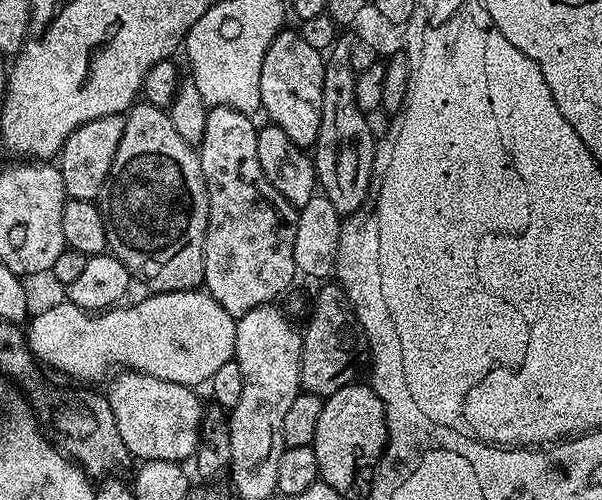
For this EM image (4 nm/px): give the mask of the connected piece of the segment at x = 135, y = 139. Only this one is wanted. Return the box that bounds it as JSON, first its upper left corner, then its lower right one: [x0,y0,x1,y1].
[98,102,208,293]

